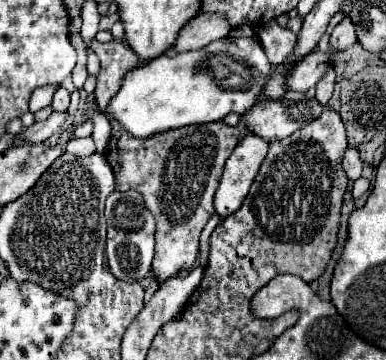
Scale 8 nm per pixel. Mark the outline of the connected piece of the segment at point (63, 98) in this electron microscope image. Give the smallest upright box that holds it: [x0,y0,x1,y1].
[51,89,69,111]

